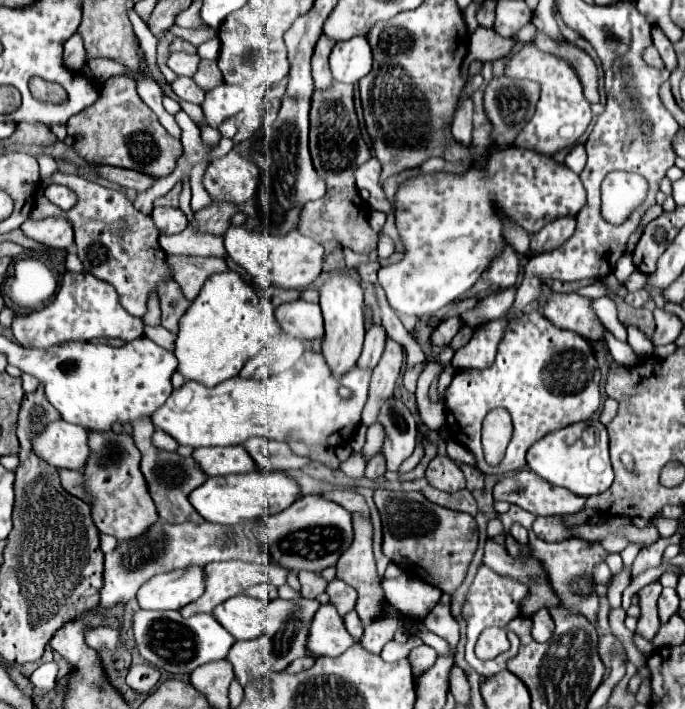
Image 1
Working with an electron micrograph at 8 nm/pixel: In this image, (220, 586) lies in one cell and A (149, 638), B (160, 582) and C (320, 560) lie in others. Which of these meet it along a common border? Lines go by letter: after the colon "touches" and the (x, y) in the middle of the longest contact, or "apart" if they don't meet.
A: touches (194, 614)
B: touches (203, 591)
C: touches (279, 565)

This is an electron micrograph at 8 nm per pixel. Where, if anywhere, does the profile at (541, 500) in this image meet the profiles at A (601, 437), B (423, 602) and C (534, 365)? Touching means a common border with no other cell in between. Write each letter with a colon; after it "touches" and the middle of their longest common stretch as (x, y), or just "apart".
A: touches (555, 484)
B: apart
C: touches (512, 472)

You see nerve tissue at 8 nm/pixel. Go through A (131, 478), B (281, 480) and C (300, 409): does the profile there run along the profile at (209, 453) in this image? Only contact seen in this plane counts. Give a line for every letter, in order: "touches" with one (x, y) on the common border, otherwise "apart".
A: apart
B: touches (231, 473)
C: touches (218, 445)

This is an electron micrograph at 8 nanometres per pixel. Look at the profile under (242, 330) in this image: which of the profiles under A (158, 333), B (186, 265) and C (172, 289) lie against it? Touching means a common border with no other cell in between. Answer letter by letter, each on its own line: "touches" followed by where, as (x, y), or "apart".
A: touches (174, 342)
B: touches (206, 280)
C: touches (181, 317)

